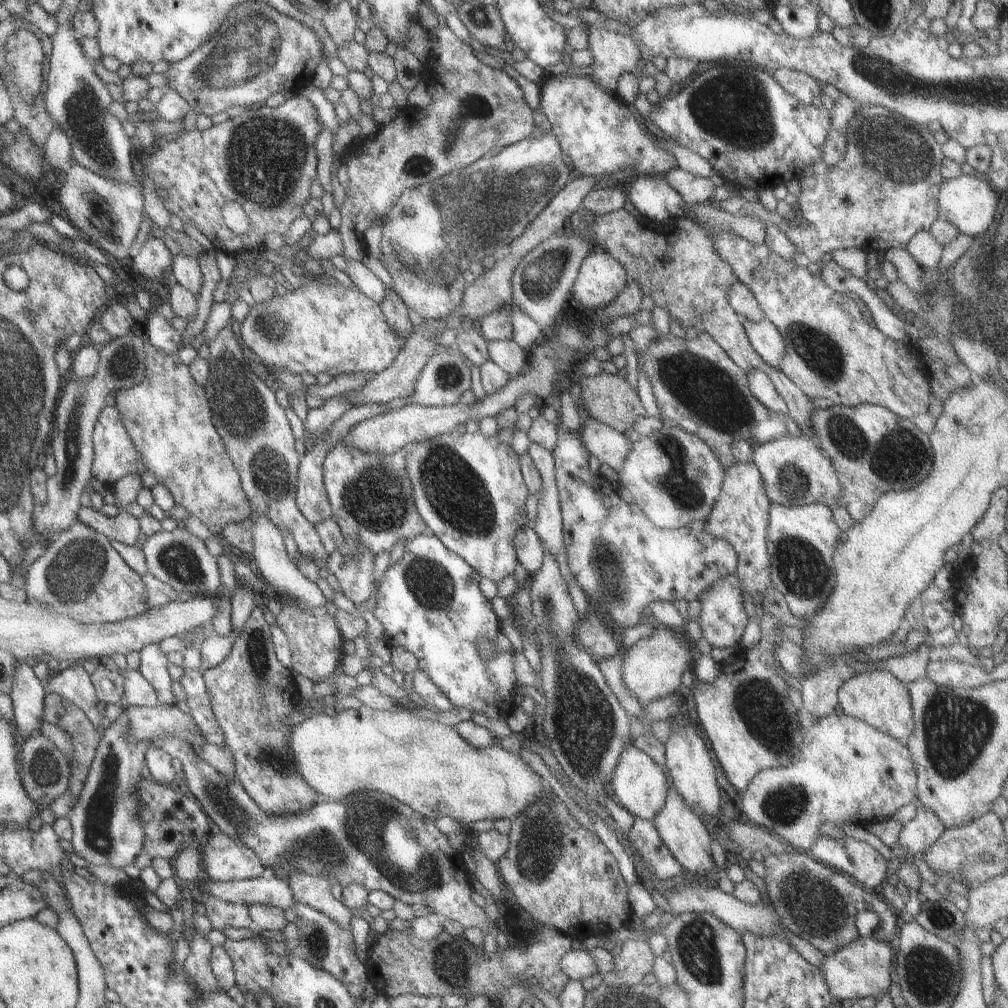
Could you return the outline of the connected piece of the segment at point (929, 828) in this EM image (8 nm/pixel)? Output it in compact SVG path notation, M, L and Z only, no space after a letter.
M919 805L915 816L900 828L896 843L917 856L923 854L945 829L932 810Z

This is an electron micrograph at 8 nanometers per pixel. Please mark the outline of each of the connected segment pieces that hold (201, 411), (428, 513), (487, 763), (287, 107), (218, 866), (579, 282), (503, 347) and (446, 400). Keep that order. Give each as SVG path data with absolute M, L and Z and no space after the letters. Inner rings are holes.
M147 342L143 350L143 379L131 388L115 391L113 408L139 454L141 469L153 474L155 481L168 490L174 504L201 520L211 535L219 537L225 524L250 516L239 474L215 430L204 390L191 378L187 366L176 354L161 352Z
M459 426L457 430L453 428L415 442L405 454L403 468L411 484L411 504L427 533L435 536L447 551L459 556L481 578L497 584L514 573L517 560L513 536L523 522L528 522L524 512L528 494L520 474L518 455L509 444L501 443L496 436L486 438L479 431L473 434L461 432Z
M361 705L337 712L327 710L305 718L293 727L287 744L291 746L291 758L299 778L305 780L318 796L330 802L366 789L387 794L433 822L448 817L467 827L484 819L512 821L541 796L554 796L544 780L520 758L519 752L512 754L501 748L497 741L483 748L473 748L455 732L454 726L415 718L400 709L379 711Z
M307 91L291 93L283 104L275 108L265 105L247 107L237 116L212 125L209 130L193 129L172 142L163 140L159 146L148 150L149 156L139 160L143 166L142 176L136 177L134 184L141 189L142 177L149 176L157 190L166 191L161 199L170 216L178 216L183 227L185 224L194 226L209 240L213 250L241 254L252 247L261 247L264 236L270 232L284 236L291 222L303 214L302 206L310 198L309 186L316 177L315 138L321 124L309 101ZM231 201L237 202L247 216L249 229L245 236L232 234L223 224L221 207Z
M223 832L208 835L205 841L200 847L201 861L210 881L251 879L268 872L255 852Z
M594 249L581 262L569 292L571 292L573 300L579 302L582 310L590 309L596 311L610 304L615 299L615 296L619 295L621 288L626 284L626 280L626 273L619 263L605 252Z
M495 340L487 344L488 360L507 372L509 377L518 376L528 365L528 353L513 340Z
M438 349L423 364L415 380L413 393L401 400L405 405L451 405L469 388L469 364L460 354L453 356Z

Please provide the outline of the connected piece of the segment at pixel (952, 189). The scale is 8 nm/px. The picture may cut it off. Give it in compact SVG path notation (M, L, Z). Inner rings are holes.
M962 172L955 178L940 181L936 196L937 218L951 223L964 235L977 237L985 233L989 224L993 222L1000 196L1002 195L995 192L980 175L967 175Z

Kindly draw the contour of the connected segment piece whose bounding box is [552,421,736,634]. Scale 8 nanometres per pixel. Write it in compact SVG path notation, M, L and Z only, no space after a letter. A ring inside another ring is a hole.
M558 421L558 434L552 451L554 484L558 493L558 504L562 525L562 542L569 572L577 586L605 618L611 620L611 629L618 631L640 624L641 612L649 600L693 601L703 588L728 574L736 567L733 547L724 540L716 539L701 530L695 532L687 527L675 529L655 528L631 502L623 502L624 495L618 494L601 476L593 476L587 467L590 455L579 442L579 432L567 432Z

